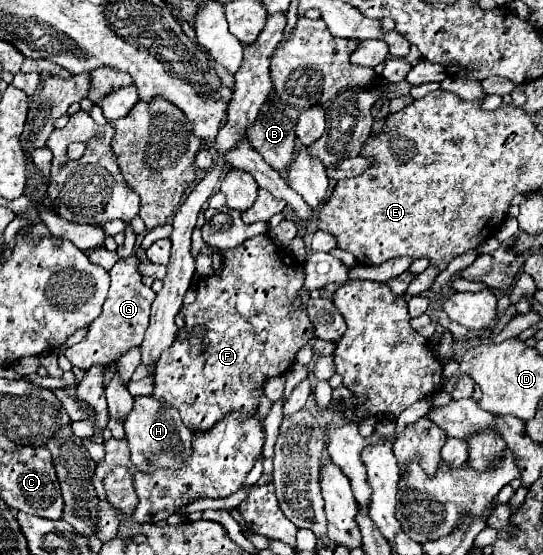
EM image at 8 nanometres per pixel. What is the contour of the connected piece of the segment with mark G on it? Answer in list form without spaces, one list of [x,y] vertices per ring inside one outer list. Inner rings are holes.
[[[131,254],[127,258],[119,258],[117,264],[109,270],[111,288],[109,288],[107,300],[103,304],[103,312],[87,328],[87,336],[81,342],[77,342],[75,346],[65,350],[65,356],[69,358],[69,362],[75,368],[81,368],[81,370],[89,370],[91,366],[105,368],[111,362],[117,362],[131,348],[141,346],[143,334],[149,324],[149,312],[151,312],[151,302],[155,300],[155,292],[141,282],[139,264],[141,264],[141,260],[135,254]]]

